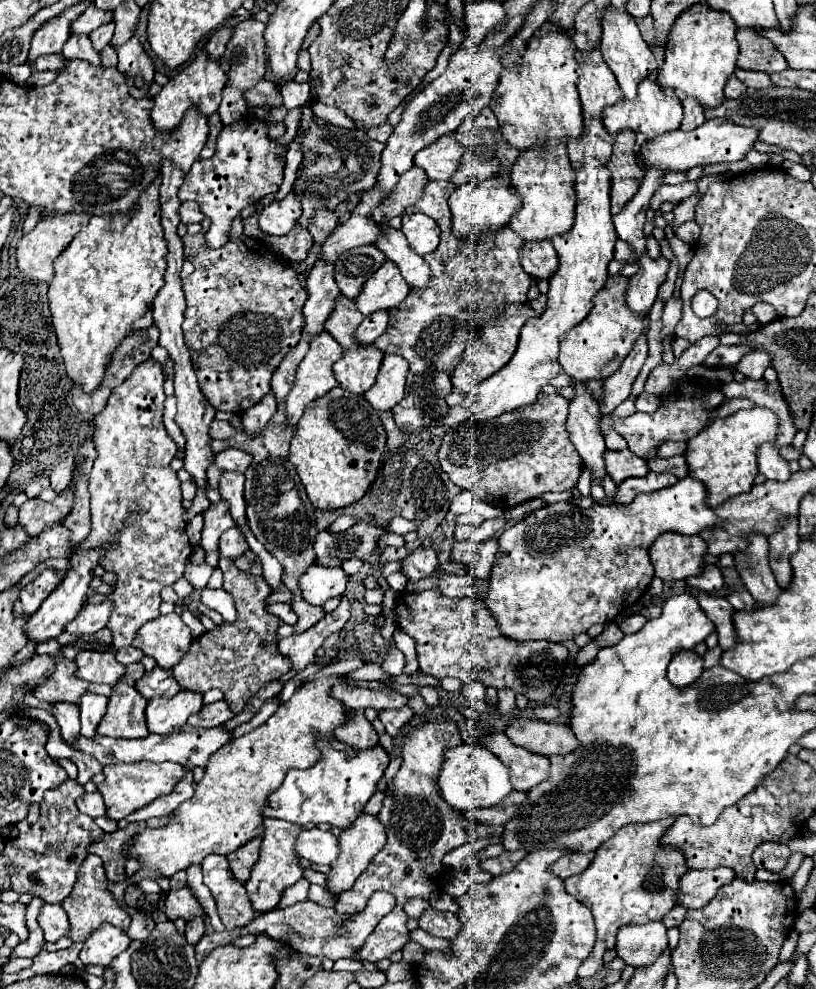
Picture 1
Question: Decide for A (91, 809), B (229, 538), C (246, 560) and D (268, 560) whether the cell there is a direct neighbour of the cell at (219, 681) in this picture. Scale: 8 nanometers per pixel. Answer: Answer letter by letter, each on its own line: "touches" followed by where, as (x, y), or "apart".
A: apart
B: touches (227, 557)
C: touches (245, 571)
D: touches (267, 582)

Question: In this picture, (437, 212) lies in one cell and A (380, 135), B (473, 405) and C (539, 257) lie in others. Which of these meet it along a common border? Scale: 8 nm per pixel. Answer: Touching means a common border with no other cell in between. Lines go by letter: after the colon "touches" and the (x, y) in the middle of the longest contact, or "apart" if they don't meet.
A: apart
B: touches (442, 416)
C: touches (520, 261)

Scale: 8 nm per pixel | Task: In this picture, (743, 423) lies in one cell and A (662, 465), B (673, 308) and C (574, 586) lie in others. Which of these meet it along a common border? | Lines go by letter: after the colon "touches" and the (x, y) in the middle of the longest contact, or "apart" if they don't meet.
A: touches (686, 464)
B: apart
C: touches (704, 490)

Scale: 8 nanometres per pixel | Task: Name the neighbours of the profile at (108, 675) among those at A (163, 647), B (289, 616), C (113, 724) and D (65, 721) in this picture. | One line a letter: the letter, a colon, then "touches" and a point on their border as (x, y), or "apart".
A: apart
B: apart
C: touches (121, 676)
D: apart

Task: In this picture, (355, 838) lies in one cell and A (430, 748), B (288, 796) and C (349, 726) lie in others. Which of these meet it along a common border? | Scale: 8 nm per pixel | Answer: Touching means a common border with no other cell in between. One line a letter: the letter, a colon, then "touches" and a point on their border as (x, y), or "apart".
A: touches (371, 859)
B: touches (352, 822)
C: apart

